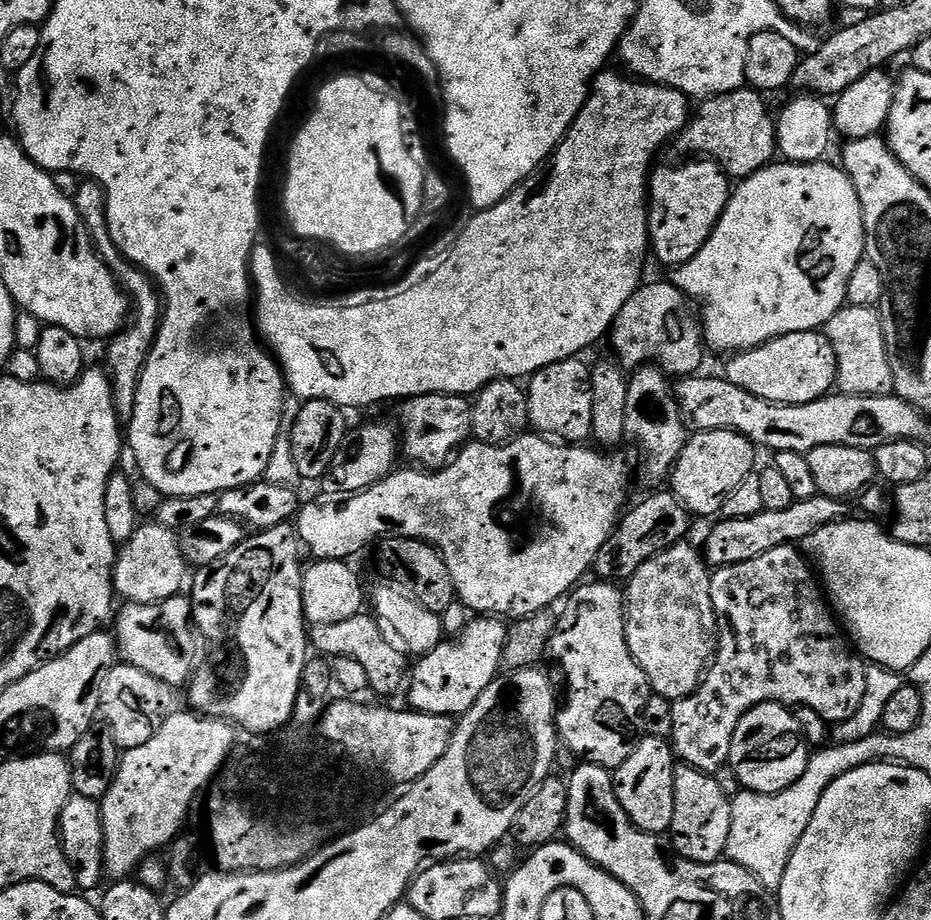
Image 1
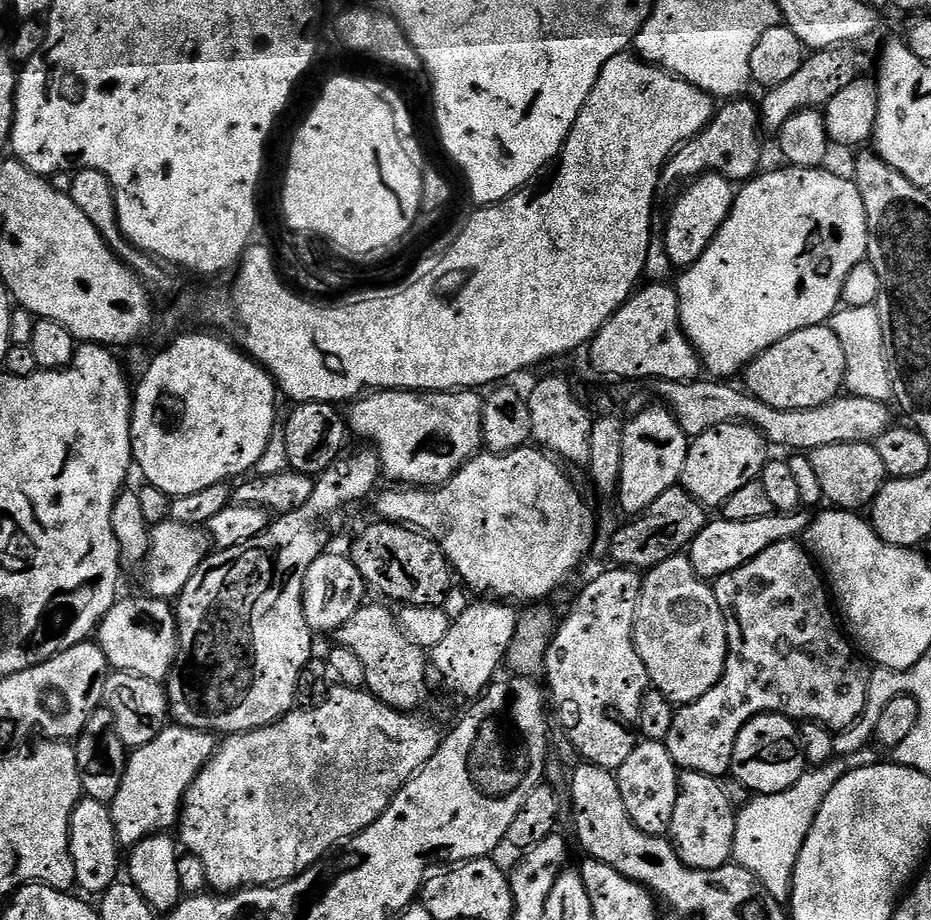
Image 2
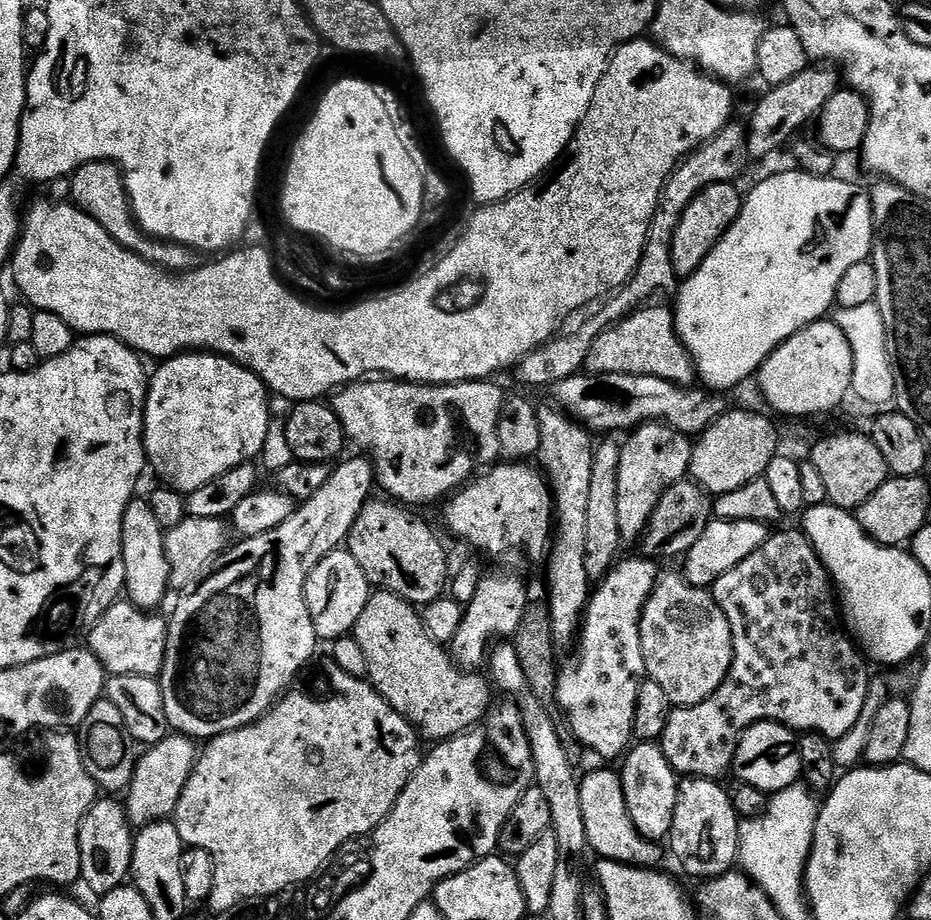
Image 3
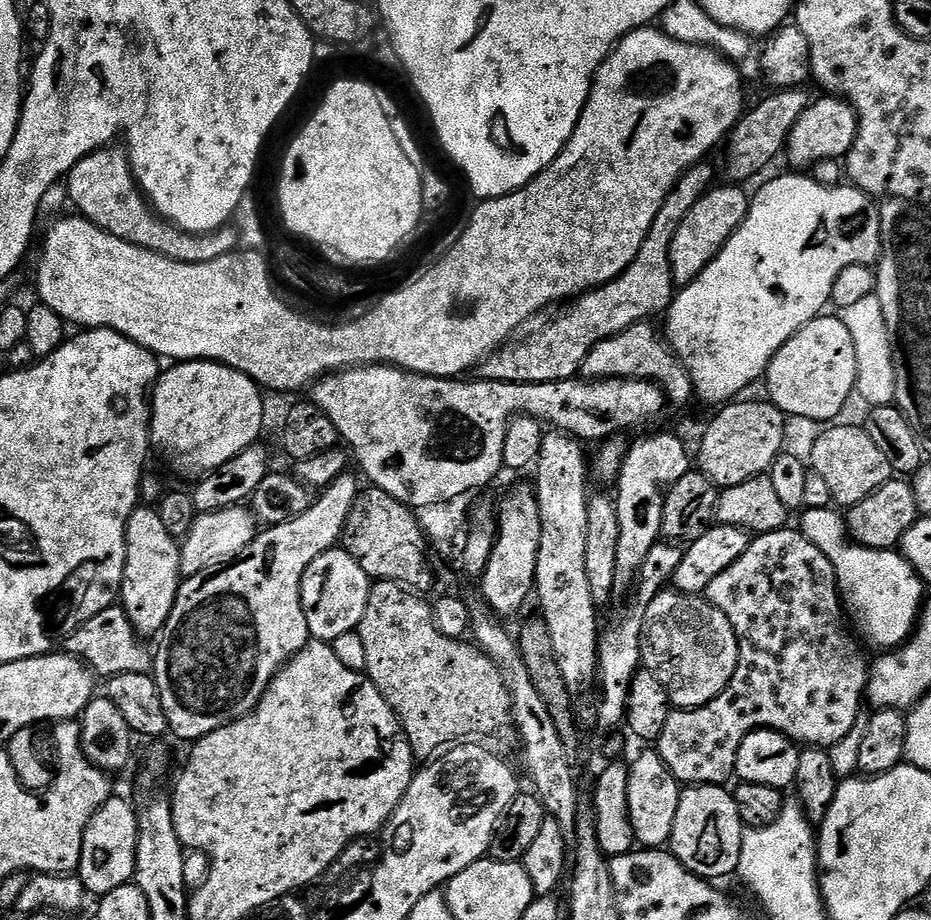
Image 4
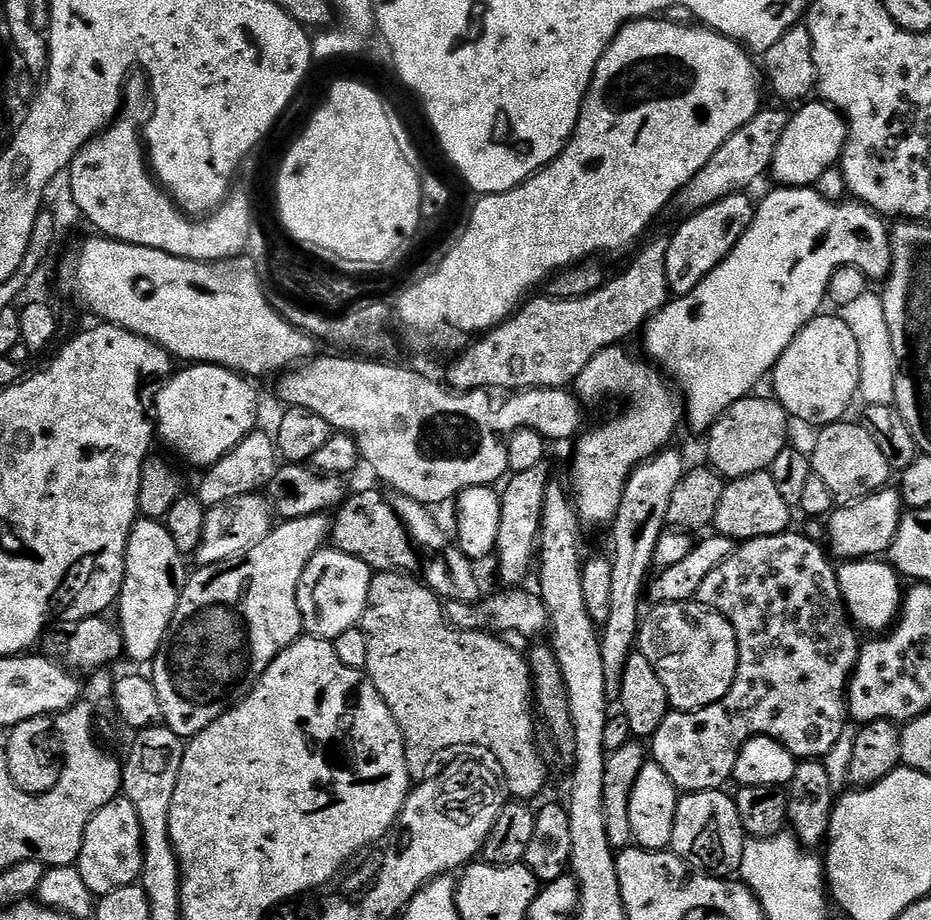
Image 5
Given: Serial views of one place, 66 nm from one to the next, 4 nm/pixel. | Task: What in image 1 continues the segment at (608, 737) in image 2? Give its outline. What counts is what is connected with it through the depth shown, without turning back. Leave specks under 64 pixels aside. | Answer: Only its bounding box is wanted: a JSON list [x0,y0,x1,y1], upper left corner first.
[548,582,653,770]

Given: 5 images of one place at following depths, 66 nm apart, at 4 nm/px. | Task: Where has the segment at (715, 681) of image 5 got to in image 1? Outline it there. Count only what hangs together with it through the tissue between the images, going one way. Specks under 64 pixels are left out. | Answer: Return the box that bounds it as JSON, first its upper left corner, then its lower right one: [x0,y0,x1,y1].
[626,542,718,701]

